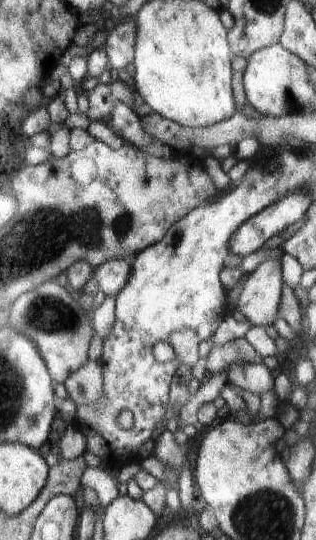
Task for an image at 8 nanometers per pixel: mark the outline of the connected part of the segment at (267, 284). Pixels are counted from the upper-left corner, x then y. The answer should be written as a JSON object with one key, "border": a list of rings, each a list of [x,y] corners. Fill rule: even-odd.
{"border":[[[266,260],[244,279],[236,298],[236,313],[258,327],[274,324],[282,298],[283,278],[279,260]]]}

